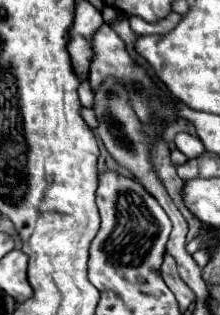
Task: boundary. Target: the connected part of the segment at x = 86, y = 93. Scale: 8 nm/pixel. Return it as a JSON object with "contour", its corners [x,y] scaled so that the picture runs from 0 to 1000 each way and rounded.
{"contour":[[[364,254],[364,273],[355,273],[355,305],[364,305],[364,324],[373,324],[391,343],[418,343],[427,298],[418,298],[418,279],[409,279],[409,260],[400,260],[400,254]]]}

